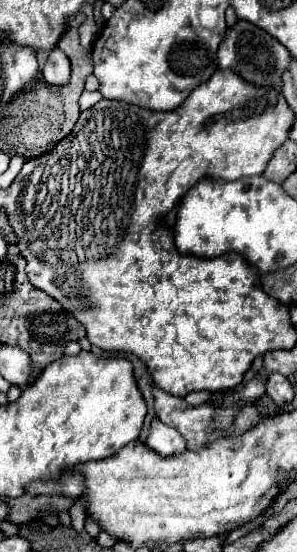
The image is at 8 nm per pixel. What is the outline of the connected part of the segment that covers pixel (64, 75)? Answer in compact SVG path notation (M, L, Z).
M56 48L56 52L50 52L48 62L42 70L42 78L50 86L66 86L70 82L70 60L60 48Z

